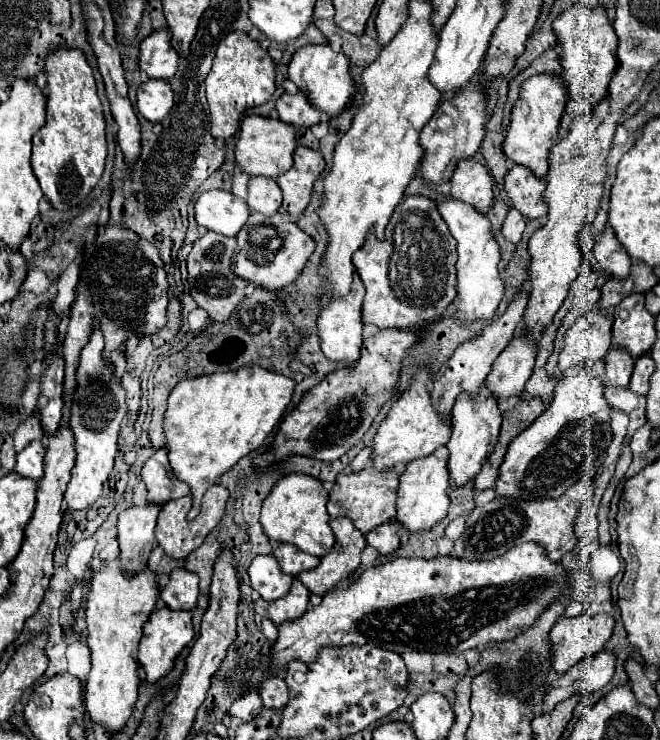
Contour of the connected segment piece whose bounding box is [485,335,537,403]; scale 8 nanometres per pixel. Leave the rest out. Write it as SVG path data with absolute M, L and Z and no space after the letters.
M519 335L517 339L513 339L511 345L501 353L485 381L485 387L497 403L509 397L519 397L523 393L523 387L533 371L535 353L537 347L527 335Z

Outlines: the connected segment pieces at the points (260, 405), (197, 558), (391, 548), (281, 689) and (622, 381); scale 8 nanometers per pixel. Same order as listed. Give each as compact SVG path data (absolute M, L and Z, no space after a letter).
M241 367L237 371L183 379L173 387L167 401L163 431L167 437L165 447L171 471L191 489L193 507L187 521L199 513L205 491L241 457L263 445L271 429L281 421L291 401L293 387L293 379L261 367Z
M207 539L199 549L195 549L189 557L185 567L191 573L199 575L199 591L203 595L209 595L209 585L211 585L211 577L213 577L213 565L217 561L221 553L221 543L217 539Z
M389 521L389 523L383 523L377 529L369 531L365 535L365 539L381 555L391 555L391 553L395 553L399 549L399 539L401 539L403 533L405 533L405 529L397 521Z
M269 677L261 683L261 691L259 691L261 699L263 699L263 707L265 709L283 709L289 701L287 697L287 685L283 681L283 677Z
M613 345L605 355L605 363L607 363L607 367L605 367L607 369L607 379L613 385L627 387L629 379L631 379L631 373L633 373L635 359L627 357L627 353L623 353L617 345Z

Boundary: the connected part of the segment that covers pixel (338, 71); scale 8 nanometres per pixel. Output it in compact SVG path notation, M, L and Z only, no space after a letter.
M305 45L299 47L293 55L293 59L287 65L289 79L297 85L299 91L303 91L309 99L309 103L327 113L327 115L339 115L355 95L353 79L349 75L349 59L343 53L335 53L327 45Z

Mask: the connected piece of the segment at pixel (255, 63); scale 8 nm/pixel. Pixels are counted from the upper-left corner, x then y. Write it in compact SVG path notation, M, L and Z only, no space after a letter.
M231 31L217 47L213 69L207 79L207 101L211 109L211 135L233 137L241 125L241 117L247 109L263 105L275 93L275 63L261 45L243 31Z

